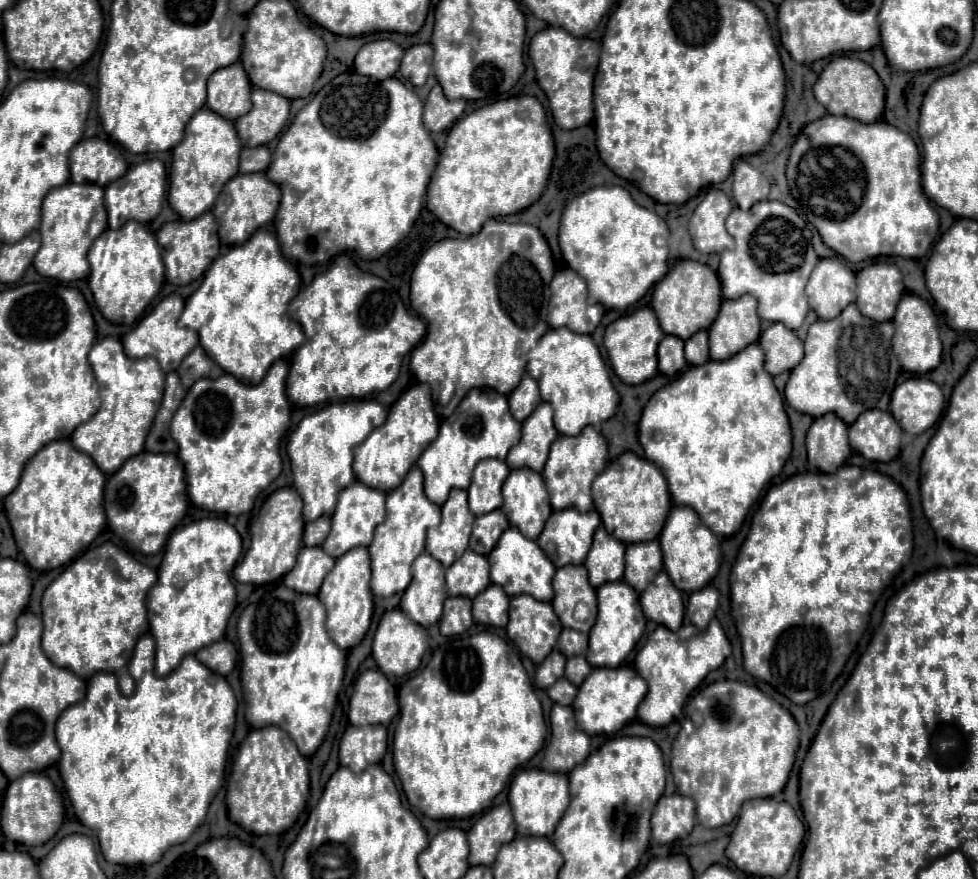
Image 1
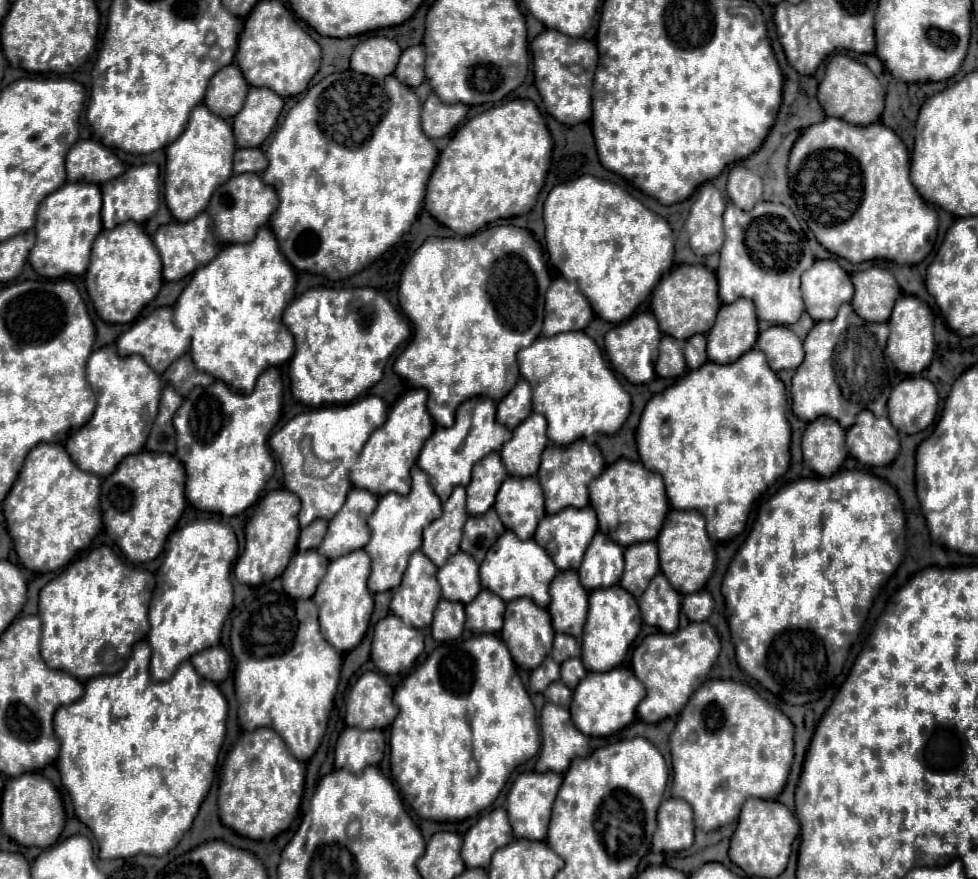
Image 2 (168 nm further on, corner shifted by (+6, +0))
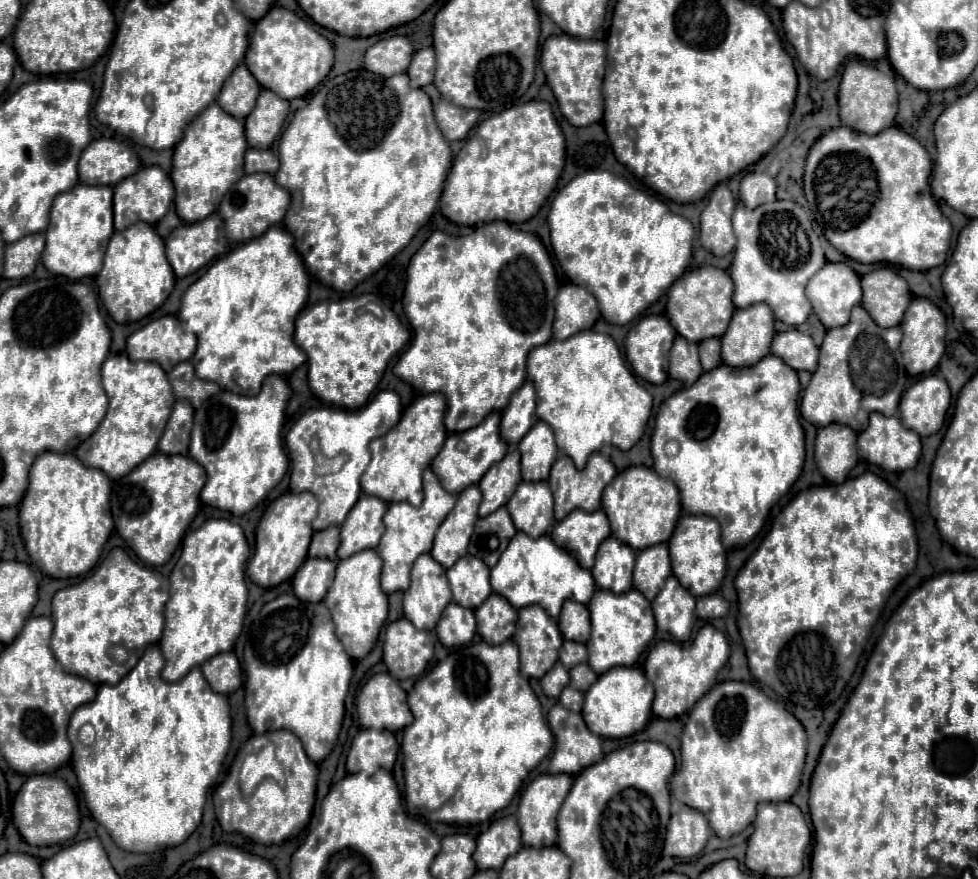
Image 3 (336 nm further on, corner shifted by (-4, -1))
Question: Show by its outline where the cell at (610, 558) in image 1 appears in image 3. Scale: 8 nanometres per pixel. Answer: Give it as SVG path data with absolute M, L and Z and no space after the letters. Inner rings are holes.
M615 537L605 539L597 551L595 565L591 569L595 583L601 589L623 593L631 589L631 575L635 565L635 551Z

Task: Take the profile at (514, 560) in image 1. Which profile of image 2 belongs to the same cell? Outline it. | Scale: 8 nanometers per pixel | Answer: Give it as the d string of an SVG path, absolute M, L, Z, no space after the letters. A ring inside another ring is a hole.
M507 530L503 538L499 538L499 542L495 542L495 546L491 546L491 550L487 552L487 558L481 562L479 574L481 574L481 586L491 590L493 594L499 594L499 598L503 598L505 602L525 596L531 598L537 606L547 608L549 584L557 574L557 568L553 560L547 556L547 552L535 540L523 542L511 530Z

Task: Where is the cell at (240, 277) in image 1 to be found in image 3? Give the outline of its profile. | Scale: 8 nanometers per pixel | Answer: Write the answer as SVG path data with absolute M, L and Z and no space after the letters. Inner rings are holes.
M271 227L265 235L257 237L257 239L251 239L247 243L243 243L241 247L237 247L235 251L231 251L229 255L217 259L211 267L208 267L206 273L191 285L183 299L181 299L181 309L177 313L177 319L179 323L187 329L187 331L195 331L197 335L197 351L191 359L193 367L195 367L195 375L199 379L205 379L205 381L213 381L217 383L221 389L227 389L227 391L233 391L233 393L239 393L239 395L257 395L259 389L261 389L261 381L267 377L267 375L289 375L293 373L299 365L303 365L307 359L305 359L305 353L301 351L301 347L297 347L293 343L293 323L295 323L295 317L299 315L299 311L303 309L305 301L307 301L307 293L309 293L309 275L305 271L305 265L301 263L301 257L297 255L295 247L293 247L293 235L283 229L283 227Z

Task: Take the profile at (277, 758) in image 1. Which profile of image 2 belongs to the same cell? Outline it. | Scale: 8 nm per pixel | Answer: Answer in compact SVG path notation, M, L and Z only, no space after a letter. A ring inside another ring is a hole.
M271 728L243 732L229 752L218 789L218 817L227 828L251 840L269 840L285 832L301 804L305 764L299 762L283 738Z

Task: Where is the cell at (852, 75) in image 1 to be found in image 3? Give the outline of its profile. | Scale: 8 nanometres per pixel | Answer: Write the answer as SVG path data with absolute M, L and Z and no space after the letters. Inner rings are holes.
M849 61L839 85L839 117L841 125L853 127L855 131L865 131L867 135L877 135L885 127L895 123L897 115L897 89L895 81L881 73L879 69L865 65L861 61Z

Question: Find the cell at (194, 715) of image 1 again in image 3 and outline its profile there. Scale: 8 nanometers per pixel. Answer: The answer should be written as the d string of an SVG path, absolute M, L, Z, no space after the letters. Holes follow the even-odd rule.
M151 645L119 685L101 685L95 701L75 709L69 723L73 767L87 807L97 823L107 827L113 841L121 849L133 853L153 853L157 849L181 845L197 829L207 793L217 781L231 743L229 705L223 695L209 689L201 669L195 667L187 677L169 685L159 679L161 669L161 651L157 645ZM84 725L89 737L95 732L95 739L87 745L81 745L78 737Z

